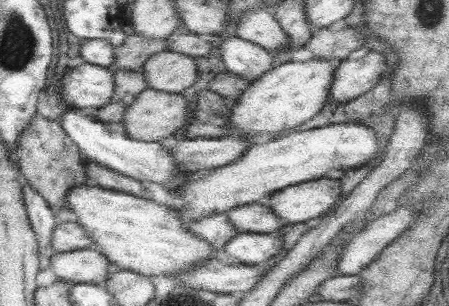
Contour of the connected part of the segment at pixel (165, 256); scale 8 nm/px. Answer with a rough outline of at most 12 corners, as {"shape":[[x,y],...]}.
{"shape":[[87,162],[66,205],[115,270],[214,256],[139,180]]}

